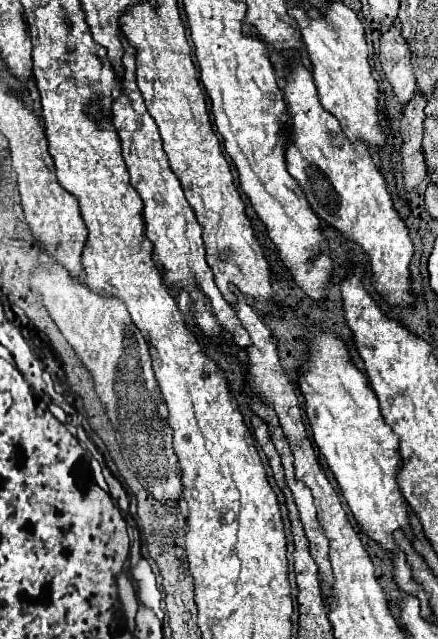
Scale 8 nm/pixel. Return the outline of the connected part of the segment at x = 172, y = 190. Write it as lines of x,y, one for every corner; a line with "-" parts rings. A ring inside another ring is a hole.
120,32
120,42
124,46
124,74
120,78
120,98
114,100
112,106
112,122
118,130
118,136
122,140
122,156
130,172
130,182
138,190
144,202
144,222
146,222
146,236
154,244
154,258
162,262
166,270
166,280
176,284
178,288
184,288
194,300
196,300
196,324
204,332
204,336
214,338
218,342
224,340
224,330
228,330
234,336
234,342
240,348
246,348
250,344
250,336
246,328
236,318
232,306
224,300
218,286
214,284
212,268
206,262
206,250
202,242
202,228
198,226
198,220
192,212
192,206
186,202
186,196
182,192
180,180
168,166
168,158
162,150
162,138
158,134
158,126
154,118
148,114
146,102
138,90
136,82
136,48
130,46
128,38
-
204,296
210,298
212,310
208,312
204,306

